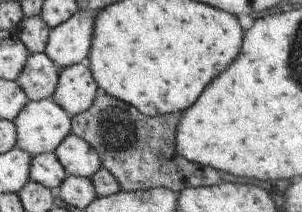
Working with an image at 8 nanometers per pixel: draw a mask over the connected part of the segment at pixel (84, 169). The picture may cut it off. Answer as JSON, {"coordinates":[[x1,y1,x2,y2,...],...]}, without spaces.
{"coordinates":[[73,133,67,135,54,152,63,169,71,176,93,177,102,167,97,149]]}

